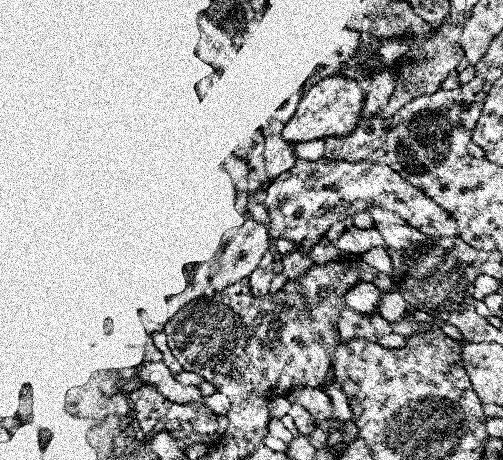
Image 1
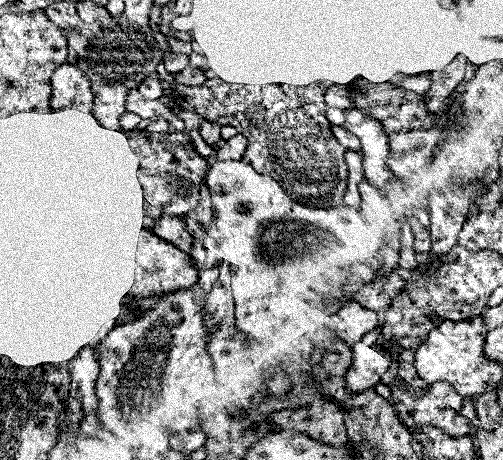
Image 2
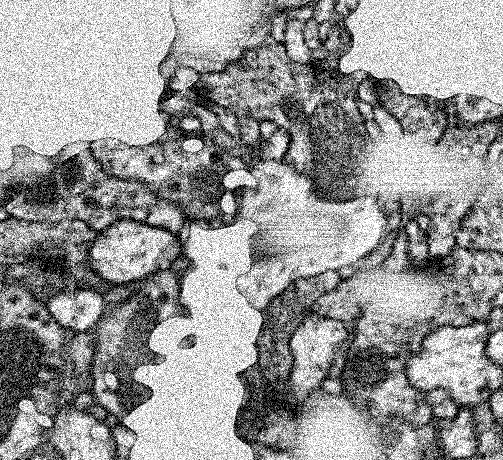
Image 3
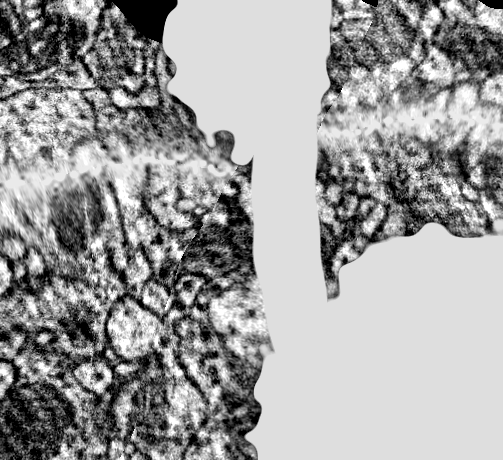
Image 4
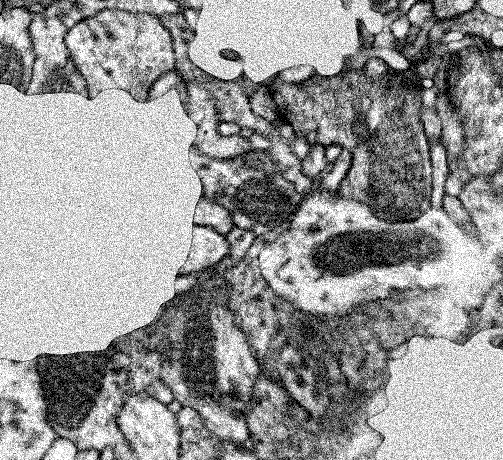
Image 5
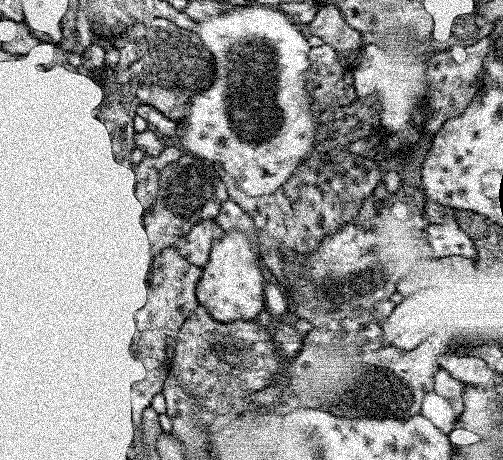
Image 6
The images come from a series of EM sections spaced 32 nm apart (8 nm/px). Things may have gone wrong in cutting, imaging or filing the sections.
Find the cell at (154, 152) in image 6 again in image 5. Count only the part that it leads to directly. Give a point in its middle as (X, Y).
(312, 166)

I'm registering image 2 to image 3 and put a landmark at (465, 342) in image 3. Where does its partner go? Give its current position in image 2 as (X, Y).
(465, 338)

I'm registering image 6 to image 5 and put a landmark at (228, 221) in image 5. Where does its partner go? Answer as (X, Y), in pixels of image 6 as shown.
(208, 226)

